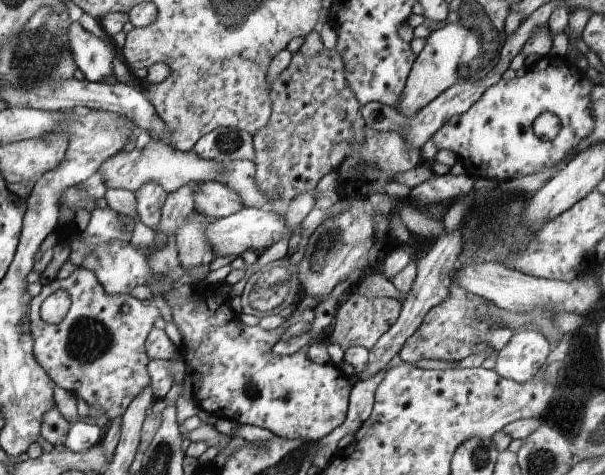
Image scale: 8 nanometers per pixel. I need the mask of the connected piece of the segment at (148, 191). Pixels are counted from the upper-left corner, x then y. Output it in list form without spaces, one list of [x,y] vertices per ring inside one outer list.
[[[155,182],[144,183],[136,195],[136,212],[139,221],[154,229],[161,217],[161,207],[165,203],[167,192]]]

